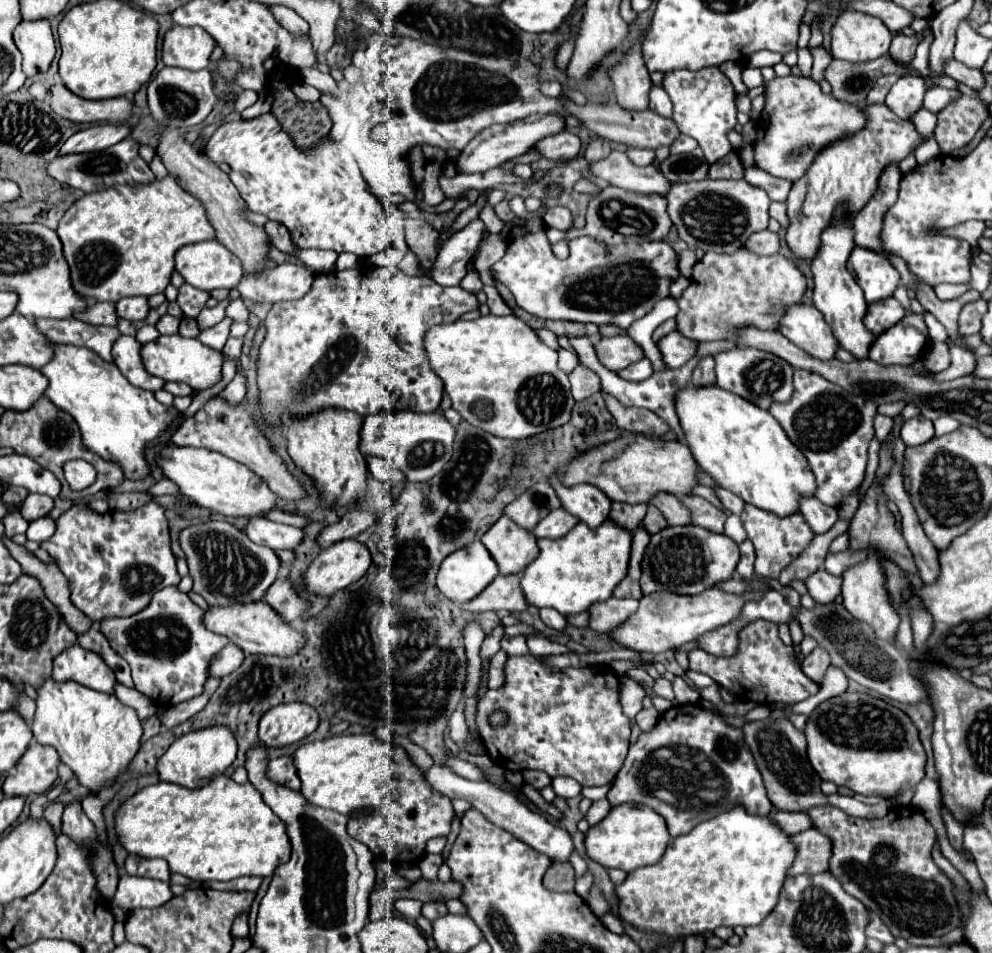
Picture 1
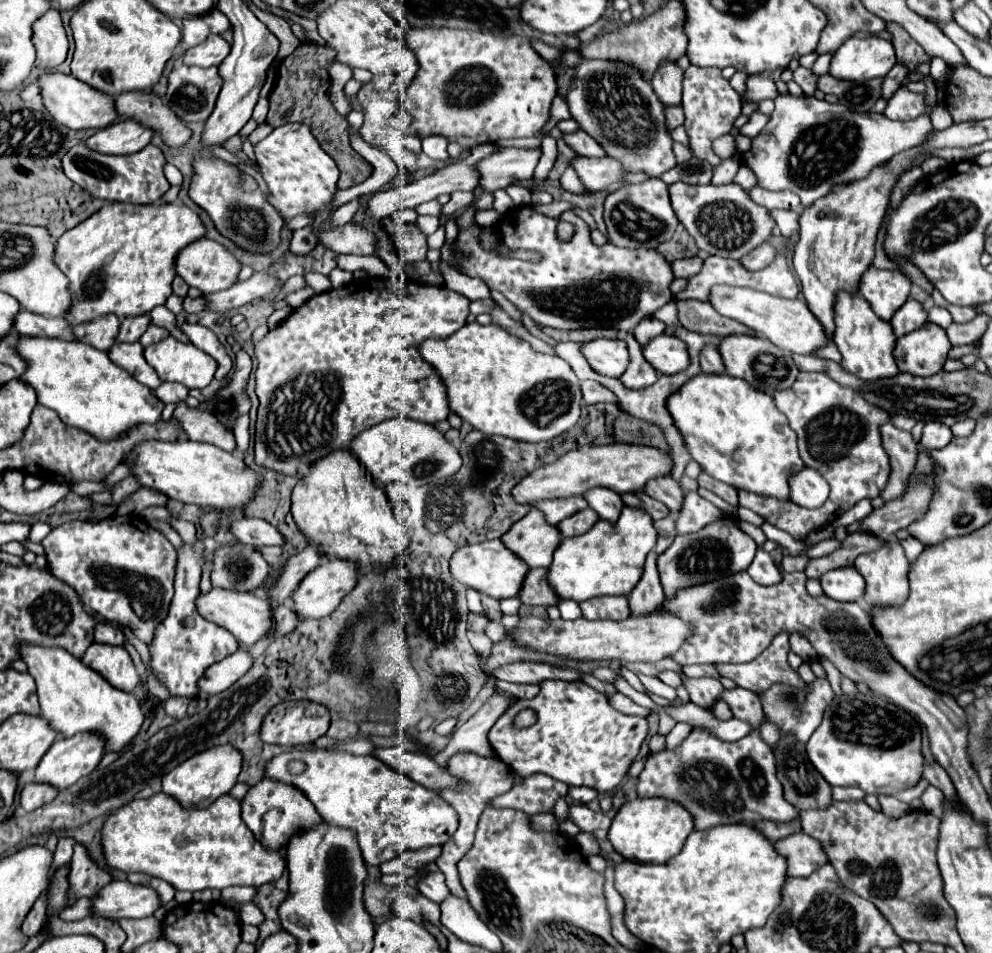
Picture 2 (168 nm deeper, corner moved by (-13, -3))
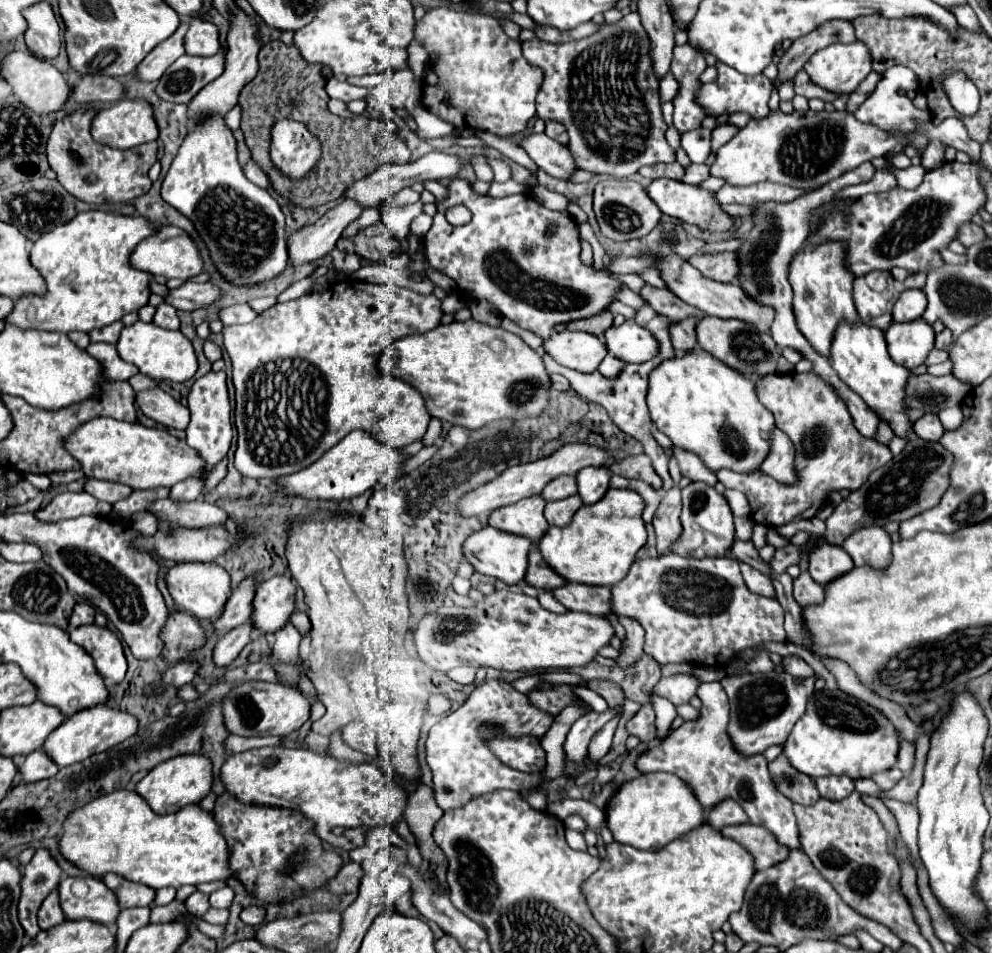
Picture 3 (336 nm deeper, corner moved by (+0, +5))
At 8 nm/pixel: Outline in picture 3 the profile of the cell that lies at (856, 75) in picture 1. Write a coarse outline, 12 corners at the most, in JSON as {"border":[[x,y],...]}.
{"border":[[805,69],[795,75],[795,93],[833,101],[837,93],[815,85]]}

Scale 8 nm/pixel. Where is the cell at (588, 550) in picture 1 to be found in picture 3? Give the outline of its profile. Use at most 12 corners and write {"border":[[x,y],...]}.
{"border":[[609,489],[539,543],[569,583],[613,587],[645,545],[643,499]]}

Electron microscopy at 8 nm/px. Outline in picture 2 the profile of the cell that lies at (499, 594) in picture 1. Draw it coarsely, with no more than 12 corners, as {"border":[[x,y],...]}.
{"border":[[530,569],[518,599],[524,605],[558,605],[548,569]]}

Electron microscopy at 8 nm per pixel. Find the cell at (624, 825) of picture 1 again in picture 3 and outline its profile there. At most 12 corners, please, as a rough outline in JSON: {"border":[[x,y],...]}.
{"border":[[671,773],[623,783],[605,823],[615,841],[663,849],[705,811]]}

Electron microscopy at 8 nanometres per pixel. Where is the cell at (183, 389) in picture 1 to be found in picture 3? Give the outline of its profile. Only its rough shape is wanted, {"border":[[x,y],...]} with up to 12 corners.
{"border":[[137,373],[129,379],[137,393],[157,387],[155,379]]}

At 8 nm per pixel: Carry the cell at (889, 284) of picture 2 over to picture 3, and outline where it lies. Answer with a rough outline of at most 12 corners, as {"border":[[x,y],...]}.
{"border":[[889,271],[853,281],[853,301],[863,323],[891,325],[899,297]]}

